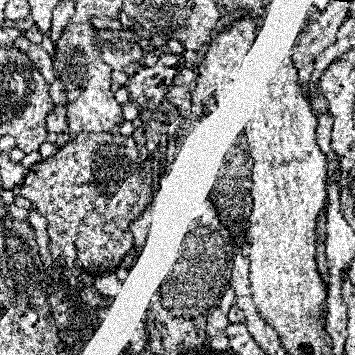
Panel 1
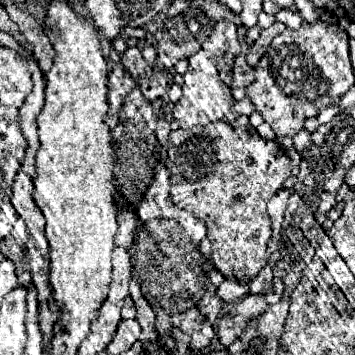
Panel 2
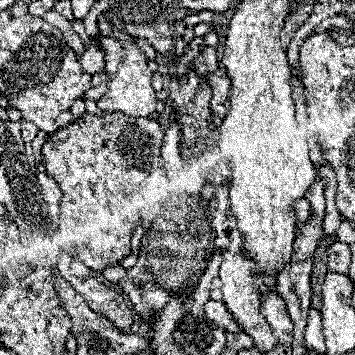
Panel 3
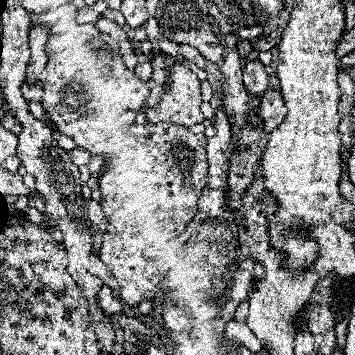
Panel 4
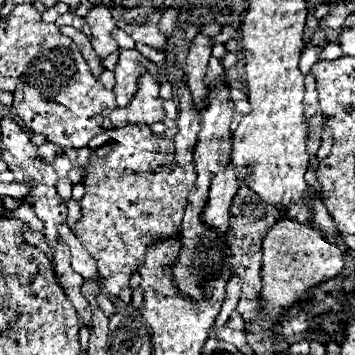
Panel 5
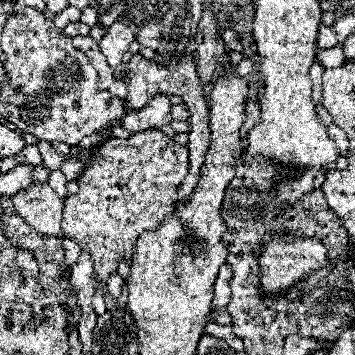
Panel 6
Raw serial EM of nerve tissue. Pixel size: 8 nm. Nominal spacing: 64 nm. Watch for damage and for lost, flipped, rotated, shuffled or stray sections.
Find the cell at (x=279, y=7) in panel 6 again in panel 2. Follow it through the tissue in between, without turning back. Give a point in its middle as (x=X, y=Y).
(x=73, y=187)

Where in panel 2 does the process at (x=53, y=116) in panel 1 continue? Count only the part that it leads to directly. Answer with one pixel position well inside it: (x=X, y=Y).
(x=239, y=106)

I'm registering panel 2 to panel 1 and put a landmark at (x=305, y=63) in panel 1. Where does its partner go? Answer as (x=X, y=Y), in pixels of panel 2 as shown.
(x=45, y=62)

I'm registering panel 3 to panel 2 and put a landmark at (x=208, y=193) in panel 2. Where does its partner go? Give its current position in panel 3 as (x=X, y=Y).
(x=124, y=180)

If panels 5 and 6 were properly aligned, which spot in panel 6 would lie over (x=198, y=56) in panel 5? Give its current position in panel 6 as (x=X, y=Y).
(x=208, y=61)

